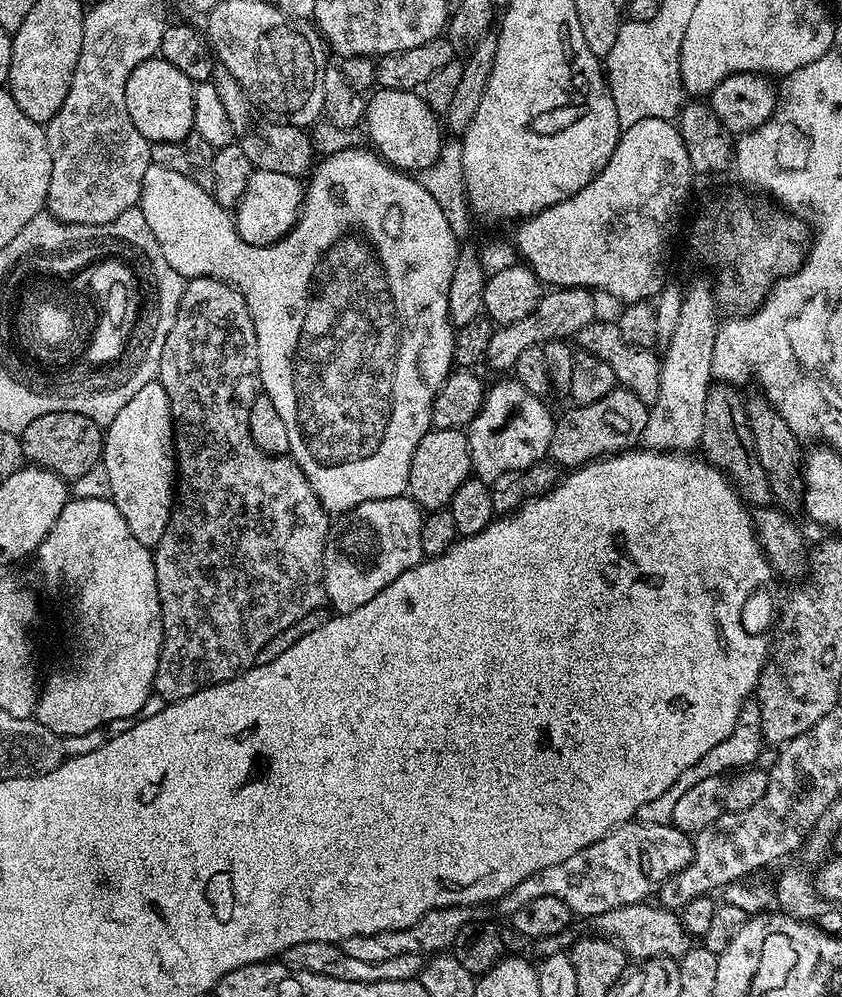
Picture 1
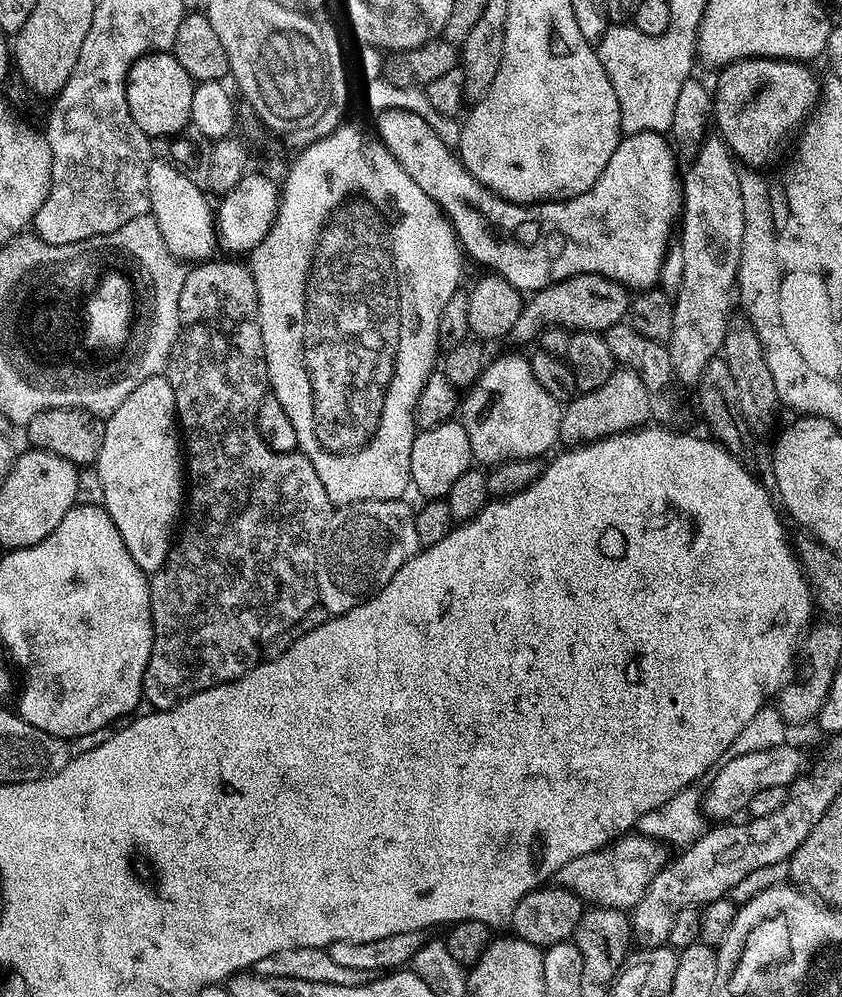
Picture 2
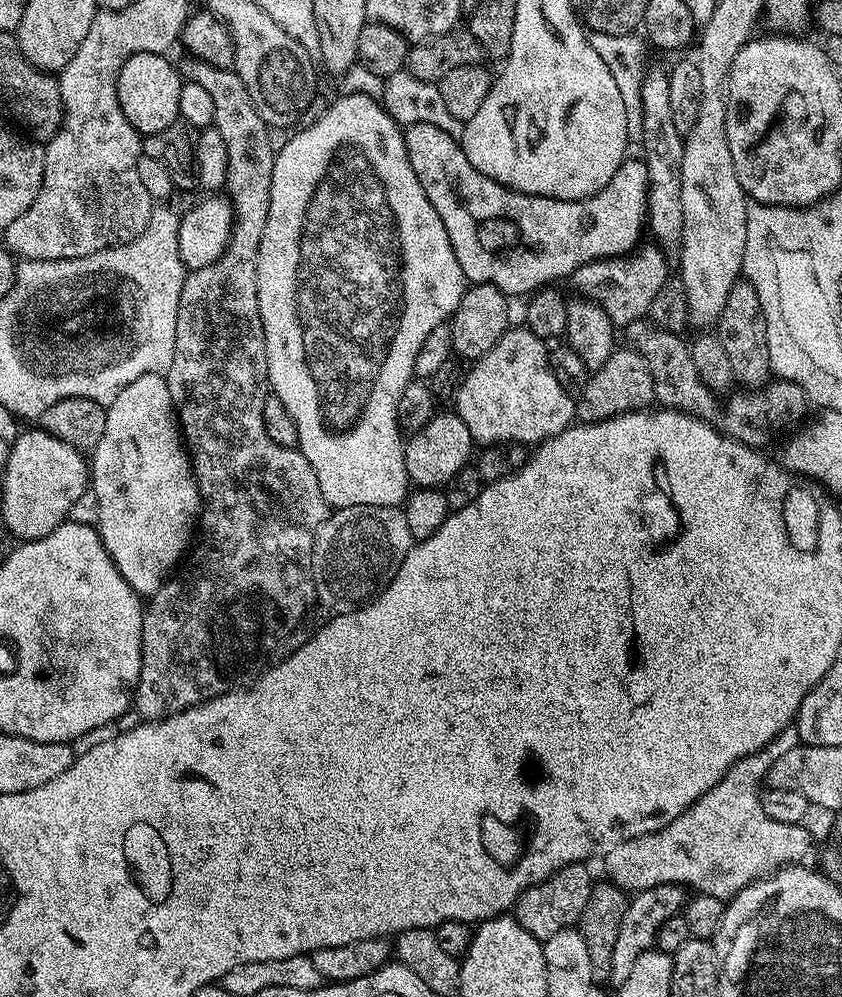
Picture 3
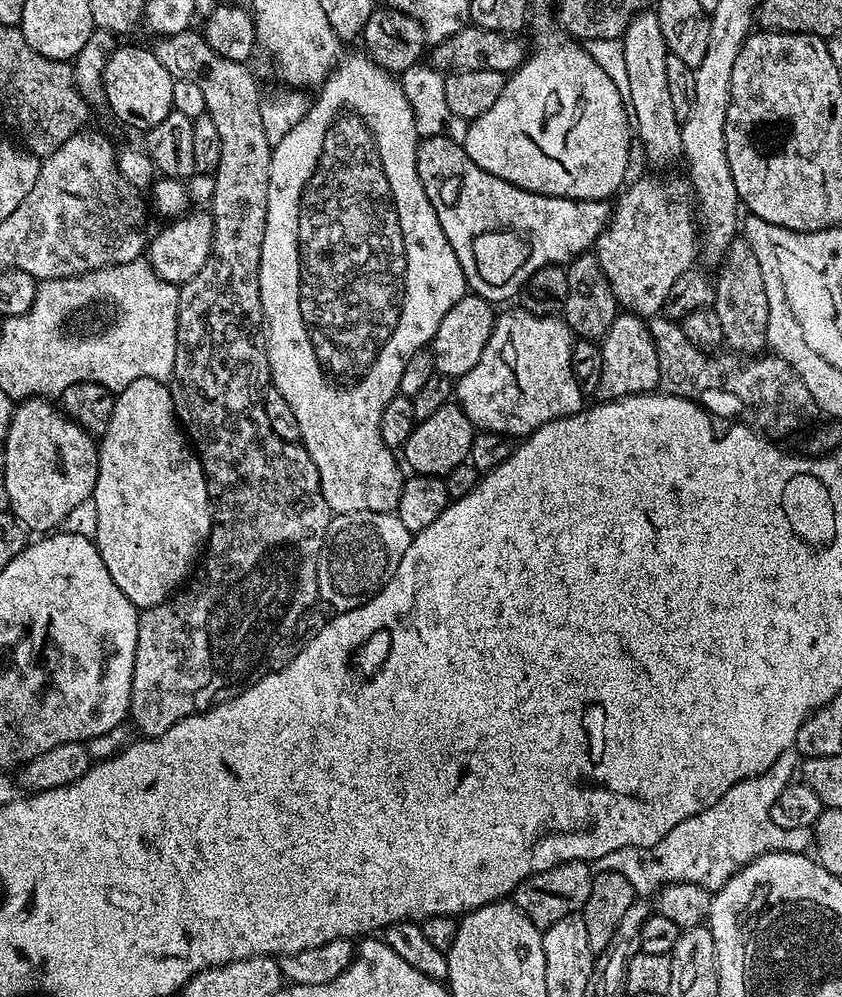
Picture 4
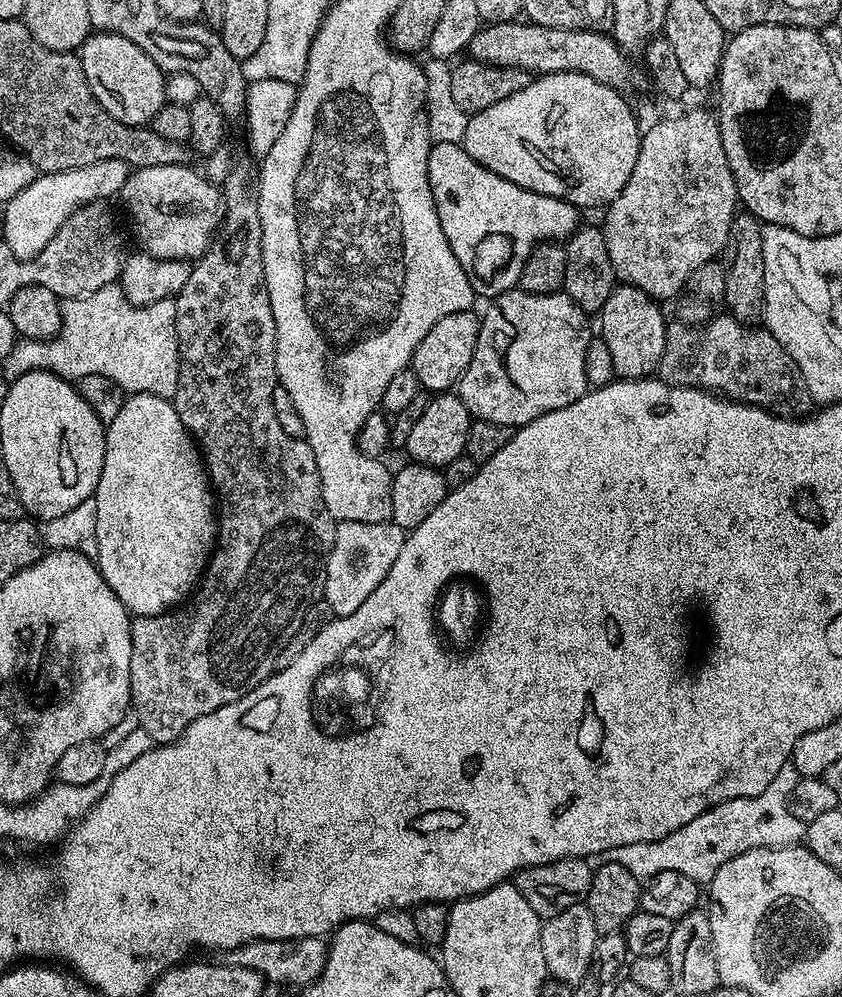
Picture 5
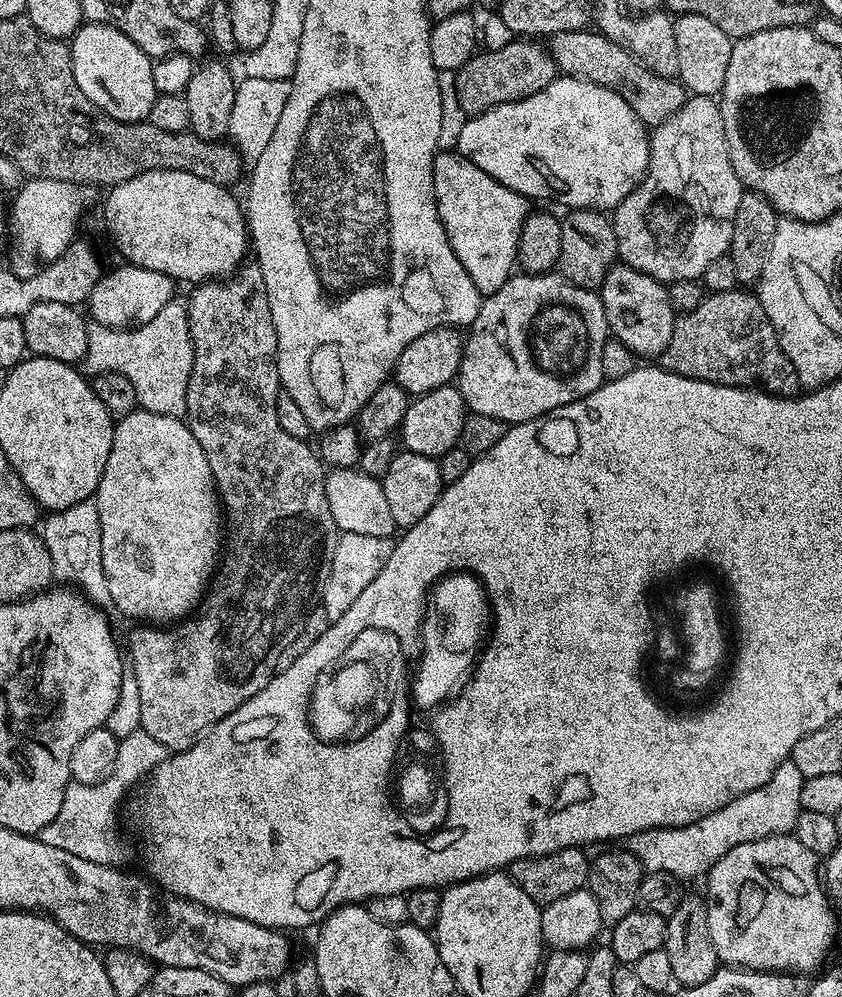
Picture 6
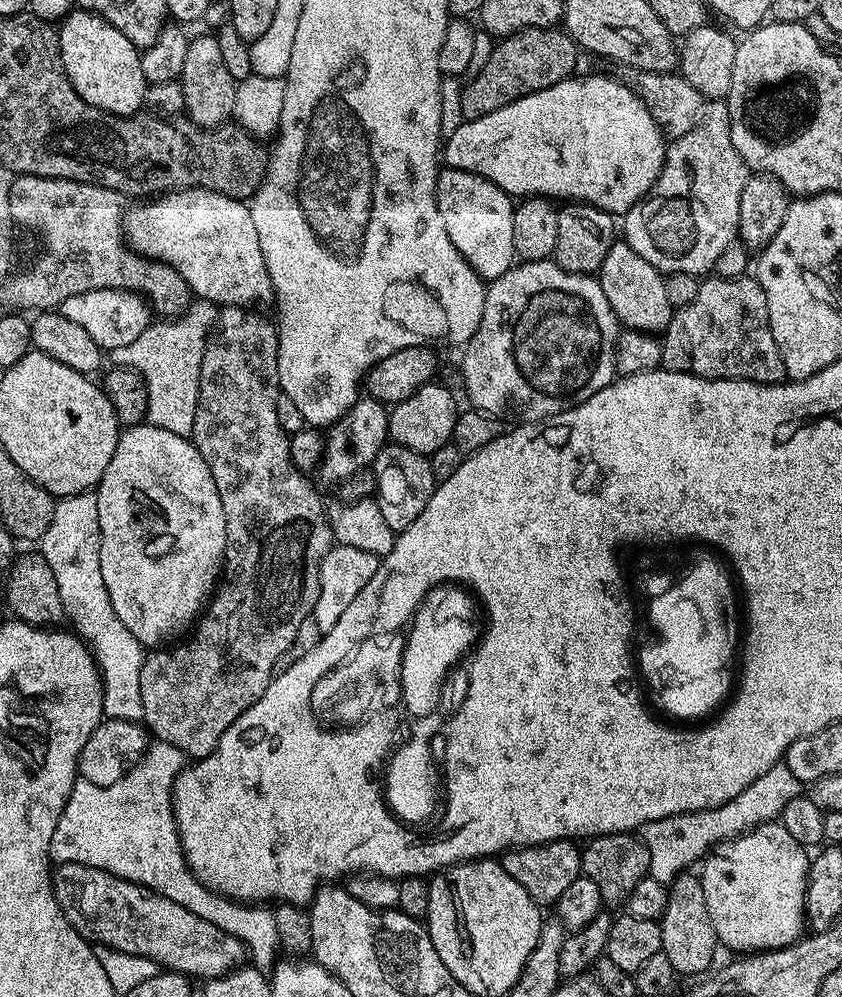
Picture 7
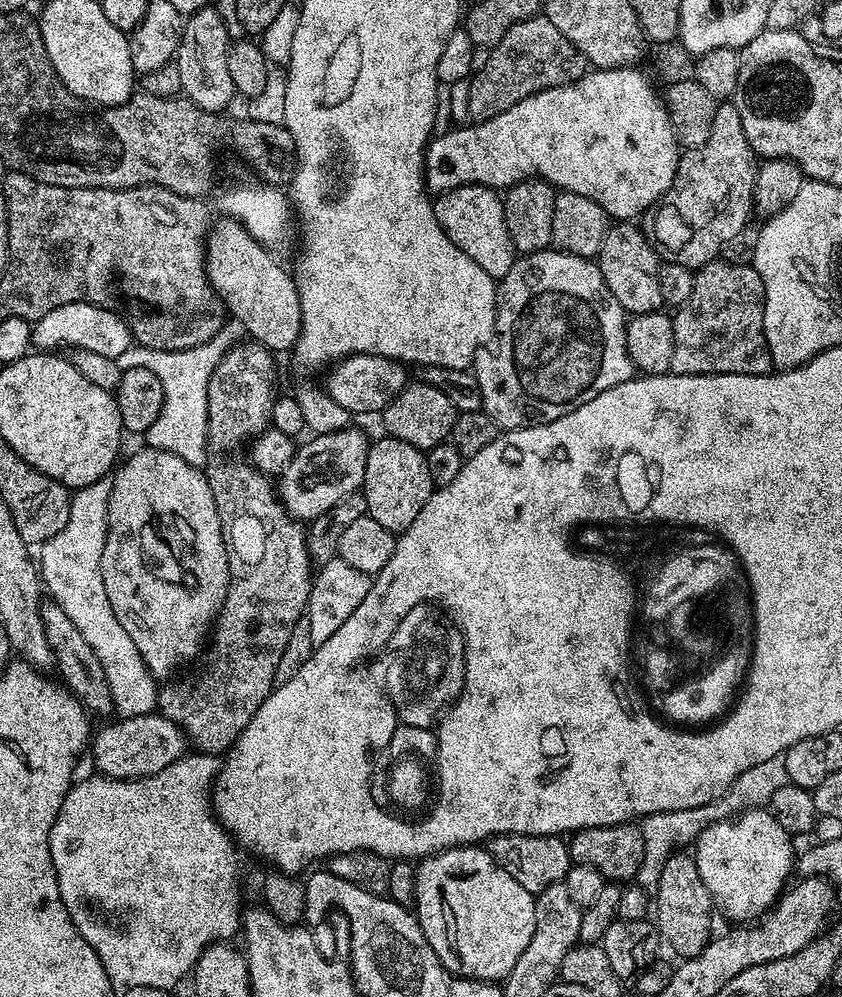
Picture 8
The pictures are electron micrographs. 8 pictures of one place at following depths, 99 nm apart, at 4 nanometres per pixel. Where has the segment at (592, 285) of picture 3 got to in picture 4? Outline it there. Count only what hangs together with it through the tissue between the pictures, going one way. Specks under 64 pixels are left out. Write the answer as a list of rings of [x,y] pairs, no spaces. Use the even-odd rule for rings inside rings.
[[[644,176],[631,184],[632,181],[619,193],[609,224],[596,239],[594,255],[598,258],[598,266],[602,266],[602,274],[606,274],[606,282],[610,282],[610,290],[614,290],[617,305],[623,311],[651,318],[663,309],[676,279],[697,263],[702,236],[698,231],[694,196],[687,179],[663,180],[660,176]]]

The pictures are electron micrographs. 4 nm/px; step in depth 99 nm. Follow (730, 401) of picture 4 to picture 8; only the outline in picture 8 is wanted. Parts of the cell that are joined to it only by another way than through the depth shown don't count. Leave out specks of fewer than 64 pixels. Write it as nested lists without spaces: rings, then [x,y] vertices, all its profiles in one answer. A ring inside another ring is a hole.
[[[719,258],[695,269],[694,290],[690,298],[675,309],[674,358],[672,372],[678,376],[717,376],[718,374],[746,374],[766,376],[773,371],[770,350],[764,333],[764,283],[751,264],[731,264]]]

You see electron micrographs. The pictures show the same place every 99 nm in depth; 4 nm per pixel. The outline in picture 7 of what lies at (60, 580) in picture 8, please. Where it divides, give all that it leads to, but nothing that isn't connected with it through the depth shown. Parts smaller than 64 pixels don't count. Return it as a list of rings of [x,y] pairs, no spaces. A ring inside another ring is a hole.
[[[95,491],[79,492],[73,496],[65,496],[56,500],[54,518],[50,526],[46,526],[46,534],[38,542],[39,555],[54,573],[54,582],[58,582],[58,598],[62,598],[64,615],[67,623],[72,623],[75,635],[85,641],[92,649],[96,667],[100,670],[100,679],[104,681],[102,706],[104,714],[110,720],[143,721],[142,714],[142,666],[146,649],[143,644],[118,622],[118,614],[114,614],[114,606],[110,606],[110,594],[106,590],[106,582],[102,582],[102,562],[100,561],[100,527],[98,526],[98,502]]]

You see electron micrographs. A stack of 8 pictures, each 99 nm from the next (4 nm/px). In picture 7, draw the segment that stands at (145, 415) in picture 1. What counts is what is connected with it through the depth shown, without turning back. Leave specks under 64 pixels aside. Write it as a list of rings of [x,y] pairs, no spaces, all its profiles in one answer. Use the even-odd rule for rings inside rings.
[[[150,423],[134,424],[125,427],[118,438],[118,446],[114,450],[114,458],[110,458],[110,466],[106,466],[106,474],[102,474],[95,489],[98,502],[98,526],[100,527],[100,561],[102,562],[102,582],[106,582],[106,590],[110,594],[110,606],[114,606],[114,614],[118,614],[118,622],[138,638],[145,649],[156,650],[167,640],[175,641],[184,631],[197,623],[202,609],[218,587],[224,567],[224,551],[226,550],[226,514],[222,510],[222,498],[218,498],[218,486],[214,486],[214,478],[210,474],[210,466],[206,466],[206,458],[191,439],[179,436],[170,430],[162,430]]]

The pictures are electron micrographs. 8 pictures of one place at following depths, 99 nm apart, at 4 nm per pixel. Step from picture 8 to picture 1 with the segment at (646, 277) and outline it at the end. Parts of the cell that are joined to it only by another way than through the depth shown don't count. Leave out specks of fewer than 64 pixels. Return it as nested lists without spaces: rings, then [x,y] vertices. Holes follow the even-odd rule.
[[[616,387],[606,398],[598,402],[568,406],[564,413],[555,417],[548,456],[561,469],[582,468],[593,460],[614,456],[635,449],[640,444],[642,430],[646,430],[649,405],[638,398],[629,388]]]

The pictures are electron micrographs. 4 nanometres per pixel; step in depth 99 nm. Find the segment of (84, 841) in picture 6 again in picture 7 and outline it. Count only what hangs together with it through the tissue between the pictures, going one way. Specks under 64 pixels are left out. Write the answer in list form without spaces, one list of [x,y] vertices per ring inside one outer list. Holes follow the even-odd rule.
[[[152,742],[149,743],[144,757],[121,780],[114,782],[114,786],[94,786],[94,782],[77,778],[70,785],[70,795],[62,810],[62,818],[58,818],[54,838],[48,847],[51,859],[57,865],[74,863],[97,868],[162,894],[178,902],[186,910],[198,914],[198,918],[206,918],[206,922],[218,926],[218,930],[241,940],[250,953],[251,963],[255,967],[261,970],[271,969],[278,960],[276,952],[281,951],[278,942],[278,926],[274,926],[273,909],[264,904],[242,904],[239,900],[229,900],[227,896],[221,896],[219,892],[207,888],[192,873],[192,867],[184,857],[180,831],[172,809],[172,787],[177,774],[184,767],[186,767],[186,757],[182,750],[178,750],[178,746]]]

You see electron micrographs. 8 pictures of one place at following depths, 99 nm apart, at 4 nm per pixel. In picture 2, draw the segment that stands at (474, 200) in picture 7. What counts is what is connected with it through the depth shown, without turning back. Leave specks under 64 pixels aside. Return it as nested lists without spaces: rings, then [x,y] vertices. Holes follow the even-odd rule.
[[[386,109],[381,111],[375,118],[376,125],[374,130],[380,137],[380,140],[387,145],[388,149],[394,154],[396,161],[402,166],[402,170],[406,170],[406,174],[410,174],[410,178],[414,178],[414,182],[418,182],[418,186],[422,186],[422,190],[426,190],[426,194],[430,194],[430,198],[438,207],[440,207],[448,221],[452,223],[452,229],[456,232],[456,239],[459,240],[461,249],[469,257],[473,256],[480,264],[485,264],[489,273],[506,278],[506,282],[510,282],[510,286],[514,286],[521,294],[531,294],[540,292],[546,286],[551,284],[560,284],[566,278],[570,278],[574,274],[602,274],[611,280],[617,280],[619,284],[624,285],[629,290],[643,290],[651,288],[660,279],[660,271],[662,270],[662,262],[666,258],[670,247],[670,241],[674,236],[674,224],[672,228],[672,219],[677,219],[678,213],[682,208],[682,176],[678,171],[676,173],[676,156],[673,145],[661,133],[658,132],[639,132],[638,134],[630,134],[621,139],[620,144],[614,150],[614,154],[607,162],[606,170],[598,178],[598,182],[588,185],[586,194],[578,194],[569,200],[557,200],[555,202],[541,202],[539,204],[515,204],[513,200],[506,200],[496,192],[491,192],[486,186],[482,186],[482,182],[478,182],[476,176],[471,176],[464,168],[464,160],[446,142],[442,142],[438,134],[435,133],[434,126],[430,124],[424,117],[411,113],[410,110]]]

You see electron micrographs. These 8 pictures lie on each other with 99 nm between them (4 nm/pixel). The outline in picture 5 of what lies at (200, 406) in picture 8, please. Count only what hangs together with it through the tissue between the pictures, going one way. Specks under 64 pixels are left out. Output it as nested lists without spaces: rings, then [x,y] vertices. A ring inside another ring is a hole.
[[[114,283],[102,286],[102,290],[94,290],[85,296],[65,299],[62,307],[64,327],[59,334],[51,340],[21,339],[2,362],[5,377],[15,378],[34,371],[52,372],[55,376],[63,376],[64,379],[75,382],[86,374],[102,374],[102,378],[118,382],[118,386],[122,386],[128,394],[149,392],[155,396],[175,397],[180,373],[175,299],[137,306],[126,299],[119,283]]]

